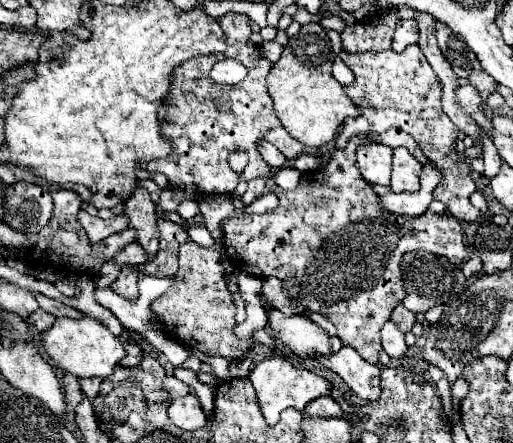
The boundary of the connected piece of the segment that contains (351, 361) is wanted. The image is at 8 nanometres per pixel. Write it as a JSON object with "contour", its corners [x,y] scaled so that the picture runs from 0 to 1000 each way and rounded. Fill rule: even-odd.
{"contour":[[[669,781],[661,795],[645,804],[626,804],[622,808],[626,826],[649,835],[661,844],[673,867],[708,903],[739,903],[743,894],[743,871],[739,871],[739,822],[719,822],[700,804],[696,790],[684,781]]]}

